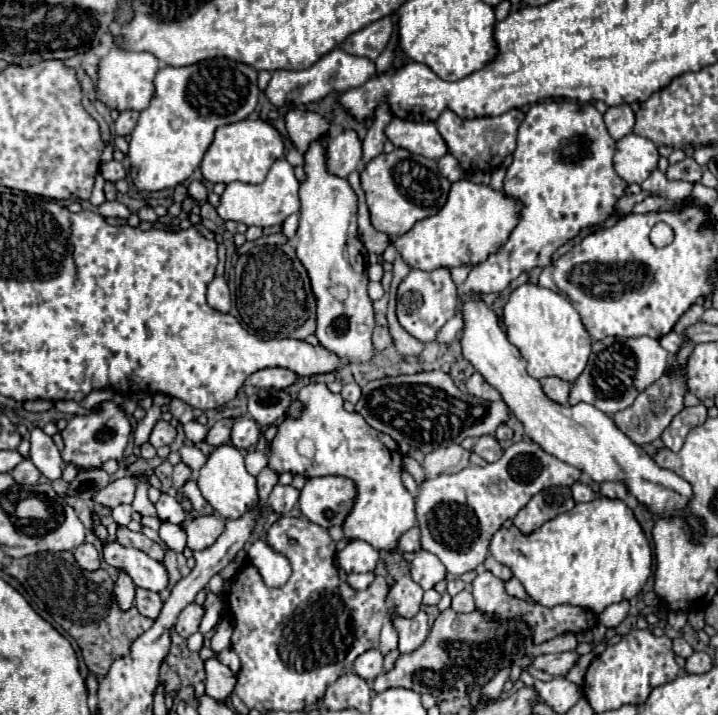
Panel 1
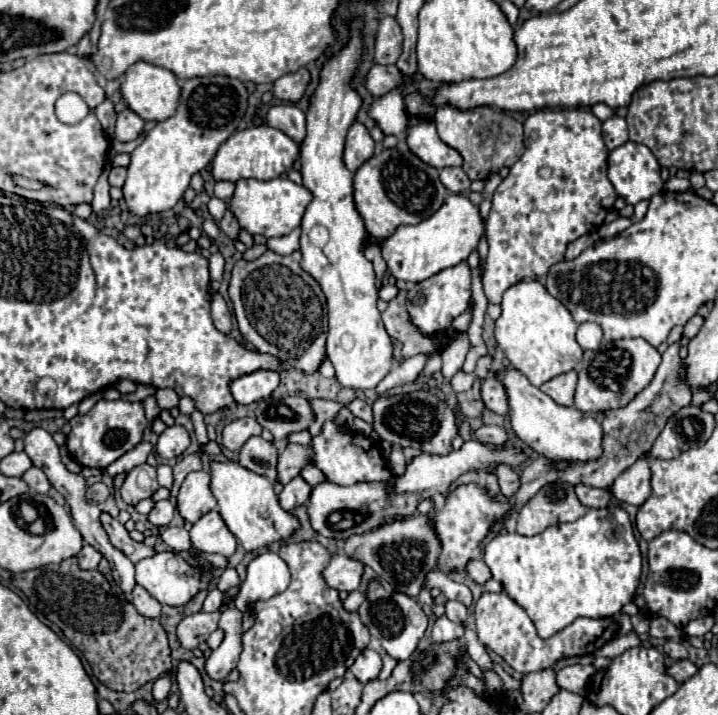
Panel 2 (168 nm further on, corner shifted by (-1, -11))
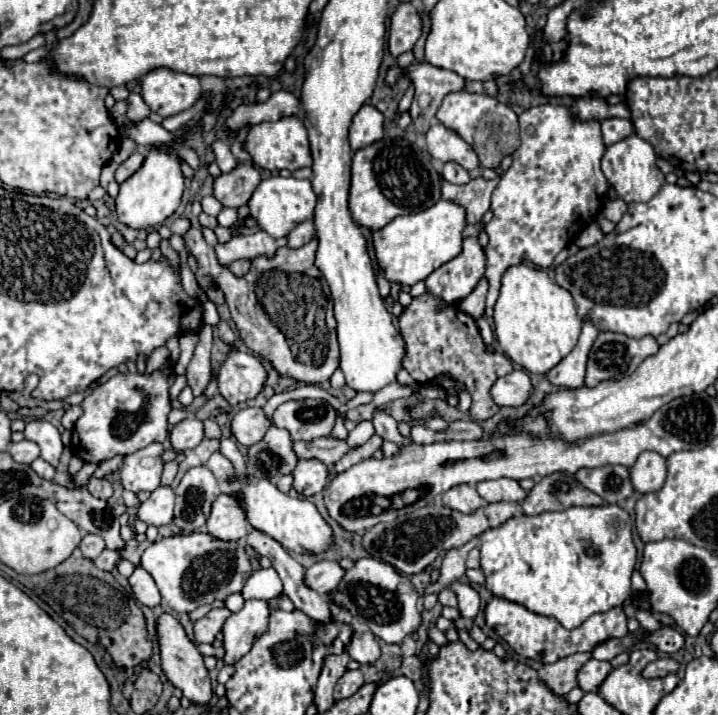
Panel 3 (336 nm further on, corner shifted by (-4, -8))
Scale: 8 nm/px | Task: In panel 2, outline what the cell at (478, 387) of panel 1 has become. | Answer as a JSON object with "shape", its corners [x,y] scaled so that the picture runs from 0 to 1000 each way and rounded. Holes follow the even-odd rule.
{"shape":[[[678,526],[670,534],[670,559],[673,559],[675,571],[689,576],[689,579],[706,579],[709,576],[709,559],[706,559],[703,540],[695,531],[689,531],[687,526]]]}

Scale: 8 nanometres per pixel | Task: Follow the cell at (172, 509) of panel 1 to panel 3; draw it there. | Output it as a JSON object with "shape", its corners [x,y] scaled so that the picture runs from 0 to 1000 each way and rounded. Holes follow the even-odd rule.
{"shape":[[[220,681],[212,687],[209,698],[201,701],[192,712],[192,726],[203,734],[234,734],[240,729],[242,715],[242,687],[237,681]]]}

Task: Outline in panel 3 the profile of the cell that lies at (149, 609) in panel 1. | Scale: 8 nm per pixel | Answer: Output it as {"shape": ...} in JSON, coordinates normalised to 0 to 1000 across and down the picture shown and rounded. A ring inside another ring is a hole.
{"shape":[[[192,790],[192,793],[187,796],[187,801],[181,804],[178,815],[181,815],[181,821],[184,821],[189,838],[192,838],[198,846],[203,846],[203,849],[217,849],[217,846],[223,846],[223,827],[220,827],[220,821],[217,821],[214,810],[212,810],[195,790]]]}

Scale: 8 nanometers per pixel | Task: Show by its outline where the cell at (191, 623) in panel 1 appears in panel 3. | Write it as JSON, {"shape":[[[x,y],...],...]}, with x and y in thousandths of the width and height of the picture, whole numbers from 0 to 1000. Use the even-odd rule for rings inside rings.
{"shape":[[[309,849],[309,852],[295,852],[290,860],[276,866],[270,871],[270,894],[273,894],[273,899],[295,899],[301,894],[301,888],[306,885],[309,871],[315,869],[318,860],[320,860],[320,855],[315,849]]]}

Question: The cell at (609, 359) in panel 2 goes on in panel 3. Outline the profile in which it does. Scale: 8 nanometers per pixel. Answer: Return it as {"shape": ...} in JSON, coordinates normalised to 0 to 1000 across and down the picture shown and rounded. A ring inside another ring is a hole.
{"shape":[[[836,466],[825,483],[816,513],[816,541],[830,541],[844,530],[866,530],[880,524],[886,513],[905,497],[914,497],[919,483],[911,471],[880,474],[861,466]]]}

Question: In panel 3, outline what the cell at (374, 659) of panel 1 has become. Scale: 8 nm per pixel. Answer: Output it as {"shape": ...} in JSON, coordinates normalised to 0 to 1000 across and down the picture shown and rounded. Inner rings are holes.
{"shape":[[[513,883],[493,885],[490,902],[485,905],[485,916],[487,916],[487,922],[499,924],[501,930],[518,930],[529,919],[529,902],[521,894],[521,888]]]}

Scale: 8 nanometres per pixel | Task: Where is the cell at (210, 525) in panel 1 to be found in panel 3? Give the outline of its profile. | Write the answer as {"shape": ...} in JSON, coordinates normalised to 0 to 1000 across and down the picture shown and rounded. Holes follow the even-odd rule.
{"shape":[[[309,690],[295,703],[295,717],[287,729],[287,745],[304,757],[334,757],[345,748],[345,731],[340,729],[340,717],[334,717],[334,706],[323,692]]]}

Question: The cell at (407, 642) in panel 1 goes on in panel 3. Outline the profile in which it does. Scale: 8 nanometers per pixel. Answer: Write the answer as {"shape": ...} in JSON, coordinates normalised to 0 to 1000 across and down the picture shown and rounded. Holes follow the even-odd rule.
{"shape":[[[521,779],[499,782],[493,793],[482,799],[479,813],[474,813],[468,824],[465,841],[482,849],[501,874],[510,874],[535,899],[560,902],[560,897],[588,874],[588,841],[571,810],[552,801],[546,790],[524,785]]]}

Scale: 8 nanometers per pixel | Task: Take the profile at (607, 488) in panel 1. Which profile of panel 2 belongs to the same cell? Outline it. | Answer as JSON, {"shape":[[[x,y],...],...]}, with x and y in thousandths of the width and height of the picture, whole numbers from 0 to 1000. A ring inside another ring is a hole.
{"shape":[[[890,641],[851,680],[854,697],[868,705],[893,708],[907,694],[907,657],[901,641]]]}

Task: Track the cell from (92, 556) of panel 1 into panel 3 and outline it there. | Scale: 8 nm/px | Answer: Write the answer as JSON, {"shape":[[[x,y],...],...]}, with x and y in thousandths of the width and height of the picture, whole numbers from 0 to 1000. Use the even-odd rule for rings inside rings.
{"shape":[[[120,748],[120,751],[114,754],[114,759],[111,759],[114,776],[123,779],[123,782],[128,782],[128,785],[131,785],[145,768],[148,768],[145,754],[142,754],[142,751],[134,751],[134,748]]]}

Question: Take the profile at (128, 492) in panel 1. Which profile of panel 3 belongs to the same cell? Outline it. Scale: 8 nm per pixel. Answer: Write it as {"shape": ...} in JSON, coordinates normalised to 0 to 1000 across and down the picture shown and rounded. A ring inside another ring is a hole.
{"shape":[[[212,620],[206,625],[178,636],[173,642],[173,653],[167,656],[167,673],[170,673],[173,684],[187,687],[187,690],[192,690],[192,687],[214,687],[223,678],[223,664],[226,664],[226,653],[228,653],[223,636],[226,636],[226,620]]]}

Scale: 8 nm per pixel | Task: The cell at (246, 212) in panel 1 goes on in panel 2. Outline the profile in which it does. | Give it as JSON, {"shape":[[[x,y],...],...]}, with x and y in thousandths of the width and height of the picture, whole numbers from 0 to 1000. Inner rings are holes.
{"shape":[[[389,246],[380,252],[330,252],[327,271],[319,280],[325,299],[333,308],[333,316],[347,327],[366,327],[369,333],[377,330],[400,330],[419,313],[422,297],[428,285],[436,280],[436,271],[400,246]]]}

